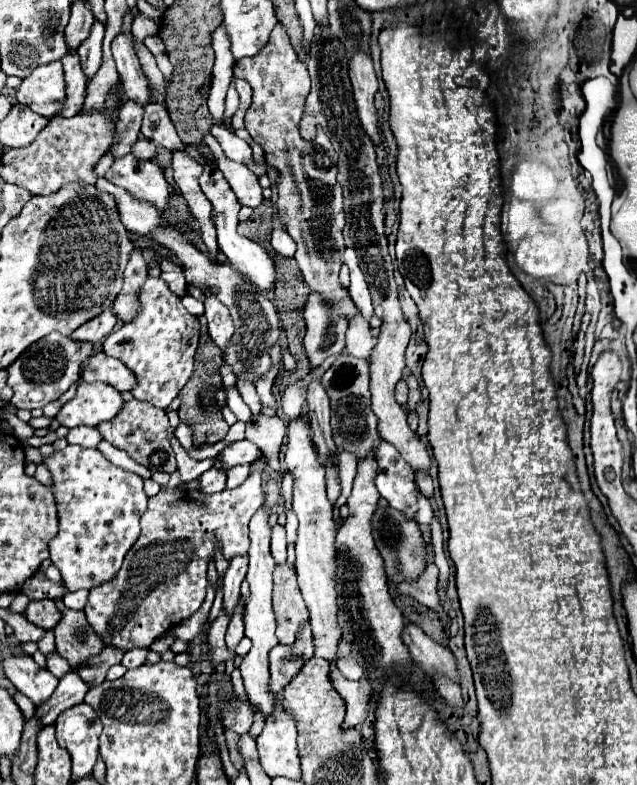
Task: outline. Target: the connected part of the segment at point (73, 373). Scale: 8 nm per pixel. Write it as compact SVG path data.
M49 334L43 340L31 344L9 368L9 380L7 384L13 388L13 398L11 404L15 408L43 408L49 402L61 398L71 384L79 382L81 368L87 362L87 358L93 354L93 344L87 342L75 342L65 336Z

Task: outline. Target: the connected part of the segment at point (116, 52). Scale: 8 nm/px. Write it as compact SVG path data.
M117 34L113 44L113 58L117 62L117 72L123 82L123 94L125 100L133 100L139 106L151 104L151 94L149 94L149 82L141 70L139 58L135 56L135 50L131 46L131 34Z

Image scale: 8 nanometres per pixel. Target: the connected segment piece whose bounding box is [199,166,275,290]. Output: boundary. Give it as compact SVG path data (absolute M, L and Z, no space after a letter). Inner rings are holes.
M207 166L207 168L203 168L203 174L199 178L199 186L201 186L203 194L209 198L209 202L213 204L213 214L215 214L213 220L215 220L215 228L217 228L217 244L219 244L219 250L259 290L273 290L275 288L275 266L273 266L273 260L269 258L269 254L259 244L255 244L249 238L243 238L243 236L237 234L237 224L239 224L237 214L241 210L241 204L237 202L237 196L231 190L231 186L225 180L225 176L219 172L217 166Z

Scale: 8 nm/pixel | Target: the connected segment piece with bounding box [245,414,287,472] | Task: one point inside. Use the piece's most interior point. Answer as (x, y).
(267, 432)

